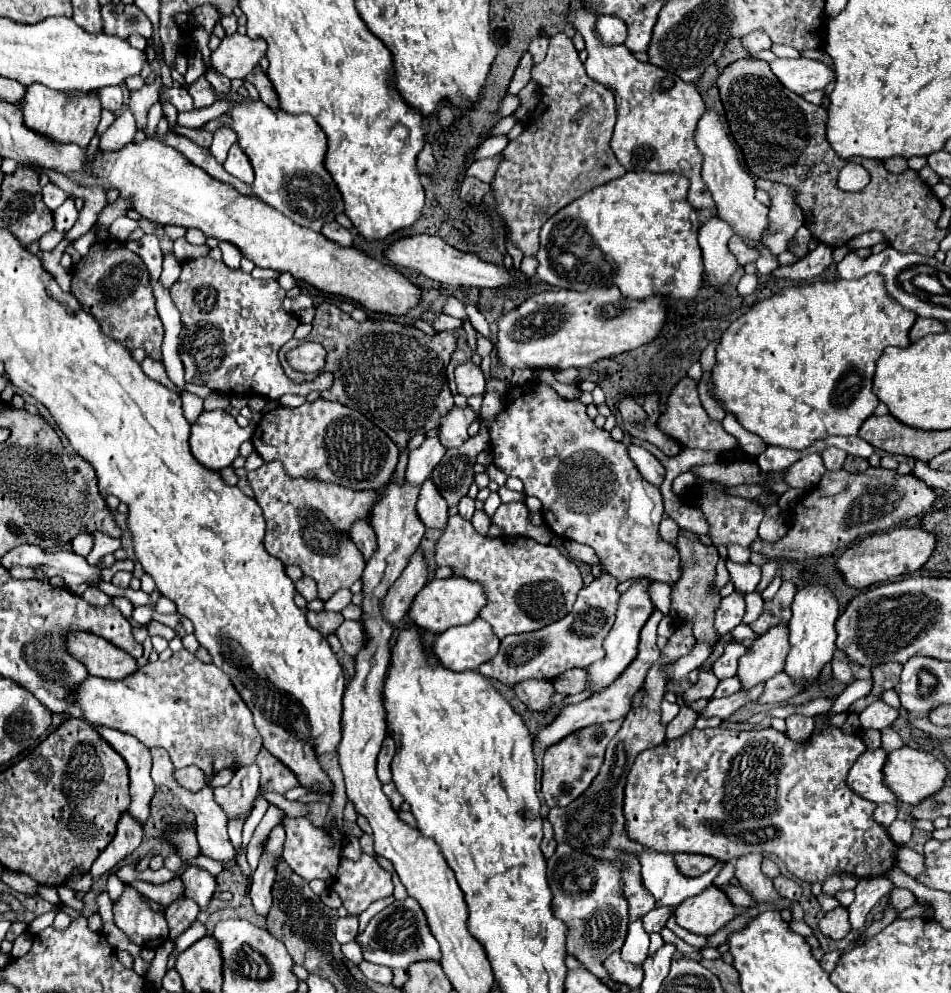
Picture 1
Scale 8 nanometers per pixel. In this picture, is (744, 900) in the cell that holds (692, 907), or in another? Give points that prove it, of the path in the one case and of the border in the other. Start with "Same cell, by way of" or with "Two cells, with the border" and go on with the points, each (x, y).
Two cells, with the border (720, 887), (727, 895), (727, 898), (740, 911)

